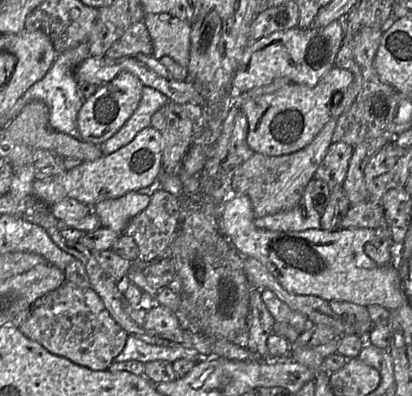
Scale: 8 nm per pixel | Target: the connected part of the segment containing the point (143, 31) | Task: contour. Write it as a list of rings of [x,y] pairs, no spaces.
[[[143,20],[133,24],[106,51],[108,58],[120,58],[143,54],[152,56],[153,43],[149,31]]]

